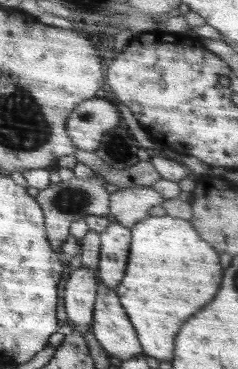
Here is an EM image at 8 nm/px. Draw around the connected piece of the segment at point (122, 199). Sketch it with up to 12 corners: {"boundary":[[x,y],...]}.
{"boundary":[[154,187],[113,193],[112,214],[134,228],[167,200]]}

